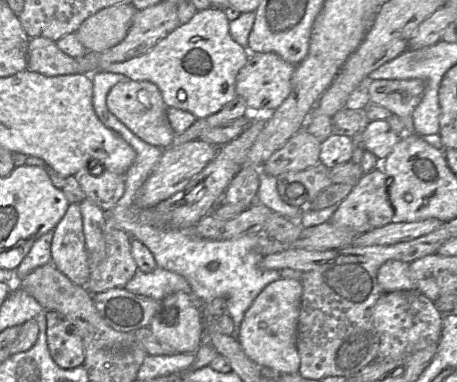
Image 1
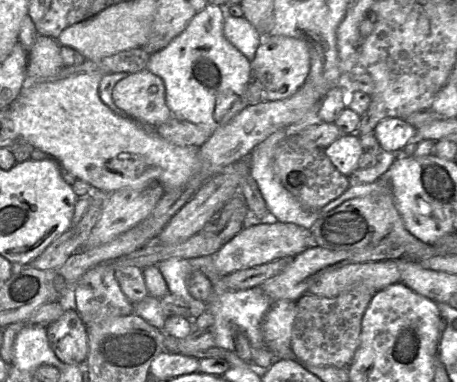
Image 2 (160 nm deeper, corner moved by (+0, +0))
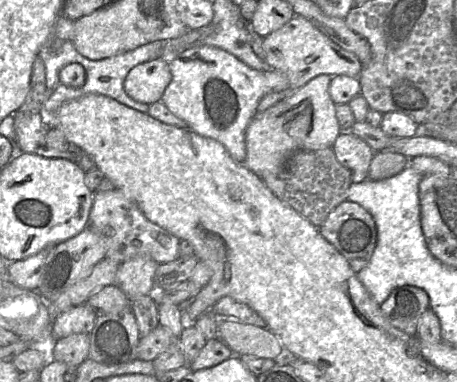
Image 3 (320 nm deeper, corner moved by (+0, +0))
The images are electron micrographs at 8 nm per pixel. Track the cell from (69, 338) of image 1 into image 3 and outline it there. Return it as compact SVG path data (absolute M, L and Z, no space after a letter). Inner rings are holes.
M87 303L73 306L52 322L52 337L58 340L71 334L90 334L97 315L98 312Z

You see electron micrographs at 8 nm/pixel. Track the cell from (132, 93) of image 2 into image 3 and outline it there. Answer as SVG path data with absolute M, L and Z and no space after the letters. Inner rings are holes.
M157 58L133 67L124 80L124 90L132 99L153 104L162 100L172 80L168 58Z

